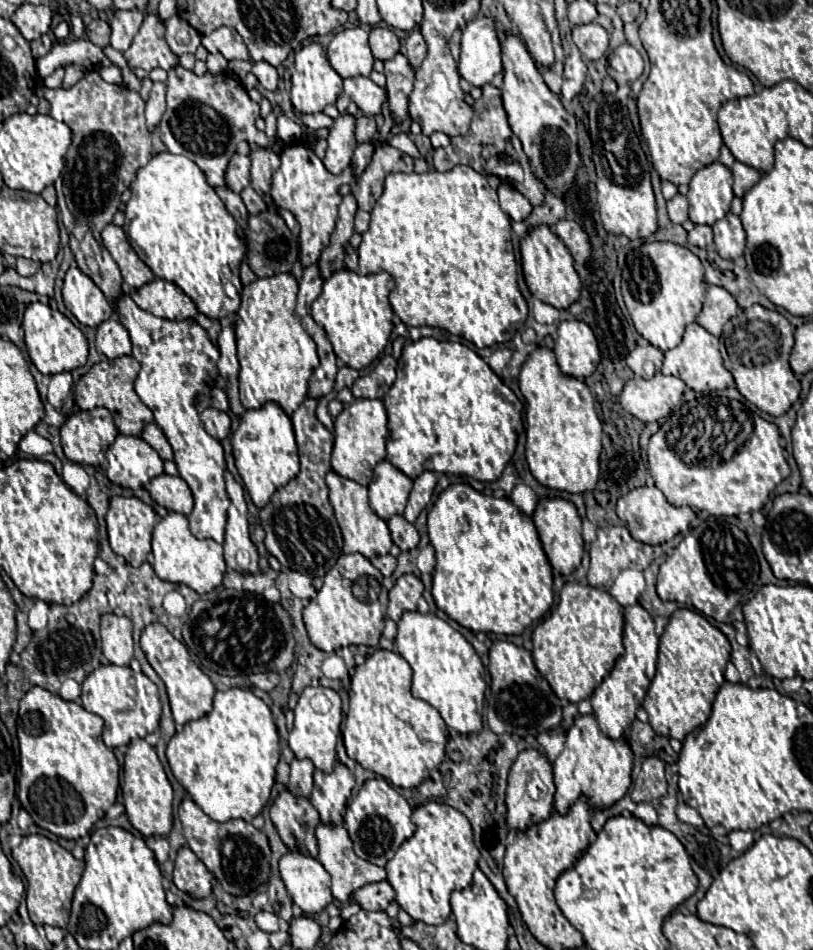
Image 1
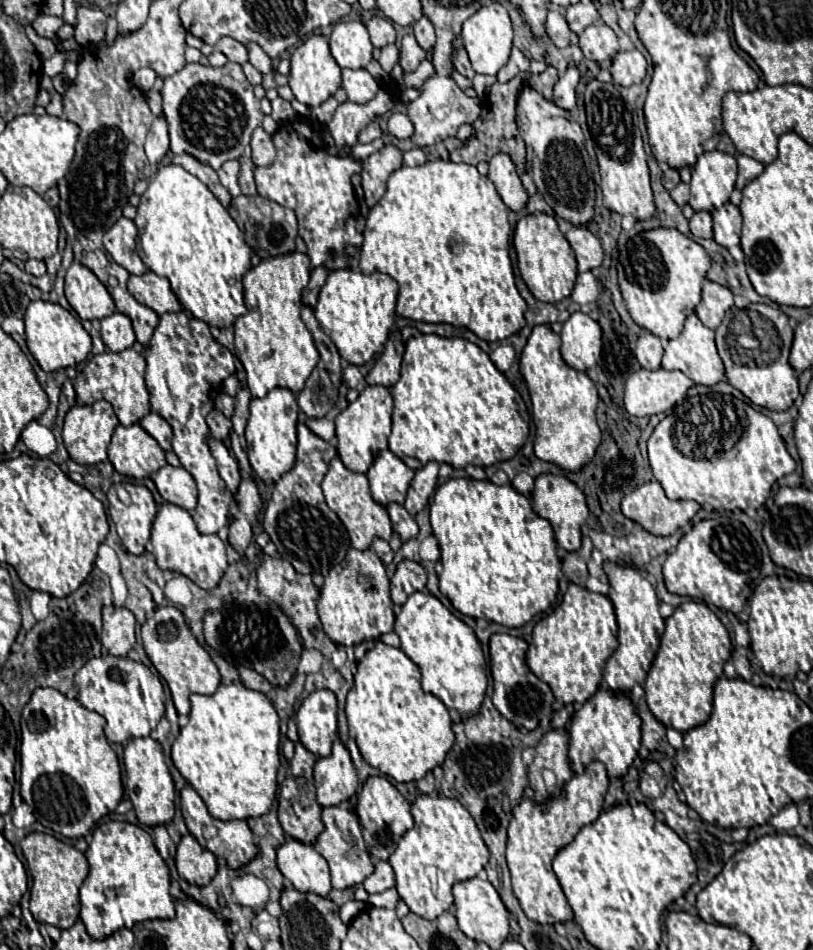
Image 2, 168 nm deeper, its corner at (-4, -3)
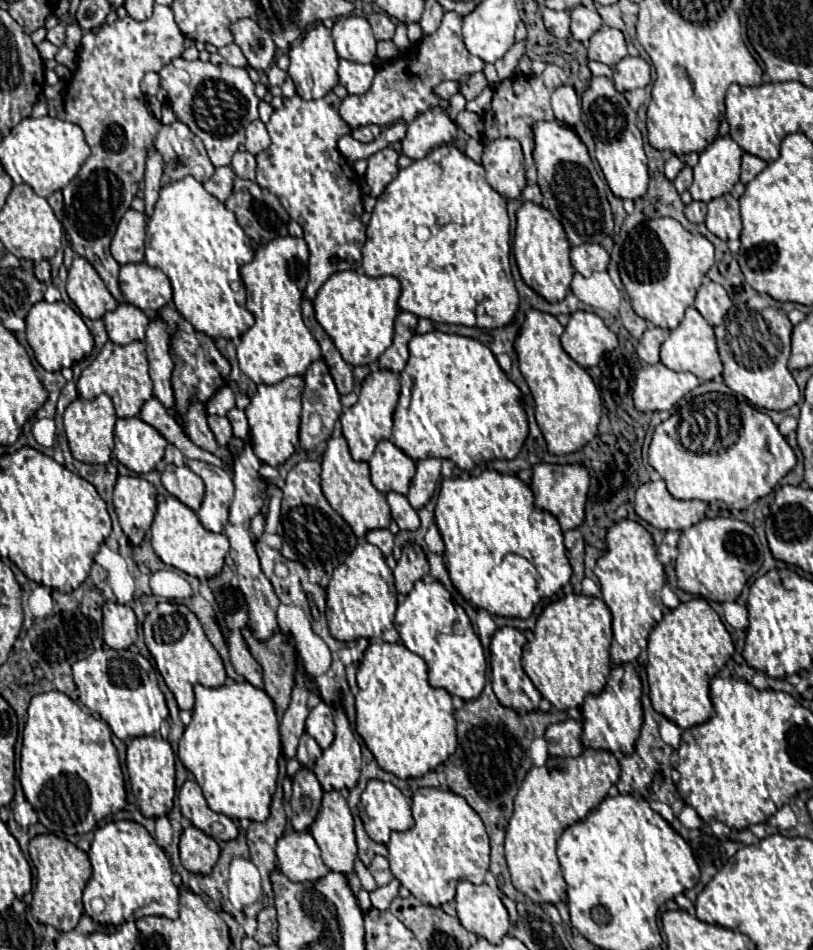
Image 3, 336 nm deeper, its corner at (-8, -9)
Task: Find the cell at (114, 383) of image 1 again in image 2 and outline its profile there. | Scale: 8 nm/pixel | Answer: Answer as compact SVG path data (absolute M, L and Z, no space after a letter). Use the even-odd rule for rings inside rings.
M124 349L120 353L104 351L100 355L94 355L82 373L74 379L74 389L78 395L78 403L92 405L98 399L106 399L112 403L116 417L122 425L134 425L138 423L146 413L150 413L150 401L148 401L148 389L144 383L146 373L146 359L136 349Z

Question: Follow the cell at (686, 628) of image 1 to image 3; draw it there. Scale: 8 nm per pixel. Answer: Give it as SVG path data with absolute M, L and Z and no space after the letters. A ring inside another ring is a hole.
M692 599L688 603L680 603L676 609L666 611L664 619L654 627L648 637L648 685L650 685L650 701L654 709L666 719L674 721L680 729L690 729L710 719L714 713L714 705L710 701L710 681L724 669L728 659L734 653L734 643L718 613L704 599Z

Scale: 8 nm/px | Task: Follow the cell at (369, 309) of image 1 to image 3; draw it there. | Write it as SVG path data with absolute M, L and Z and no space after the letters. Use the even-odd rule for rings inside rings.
M338 271L320 287L314 299L316 319L348 365L370 365L392 345L398 297L400 283L396 277L366 277L356 271Z

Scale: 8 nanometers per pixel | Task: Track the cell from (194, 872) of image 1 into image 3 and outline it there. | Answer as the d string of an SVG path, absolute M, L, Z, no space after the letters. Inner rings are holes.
M186 827L180 837L180 859L190 873L210 875L220 857L218 843L196 827Z

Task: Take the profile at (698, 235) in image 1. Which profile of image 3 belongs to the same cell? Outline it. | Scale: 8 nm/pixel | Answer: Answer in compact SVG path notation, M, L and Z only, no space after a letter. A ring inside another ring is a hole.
M692 201L692 203L686 207L686 217L688 217L690 223L704 223L704 221L706 221L706 203Z

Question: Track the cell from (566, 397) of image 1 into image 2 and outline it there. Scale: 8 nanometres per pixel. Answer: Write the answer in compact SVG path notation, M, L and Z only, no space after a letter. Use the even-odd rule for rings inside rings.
M536 325L520 355L520 373L532 399L532 419L536 425L534 453L544 461L552 461L562 469L578 471L586 465L600 445L600 429L596 423L598 391L594 381L566 365L560 355L560 335L548 325Z

